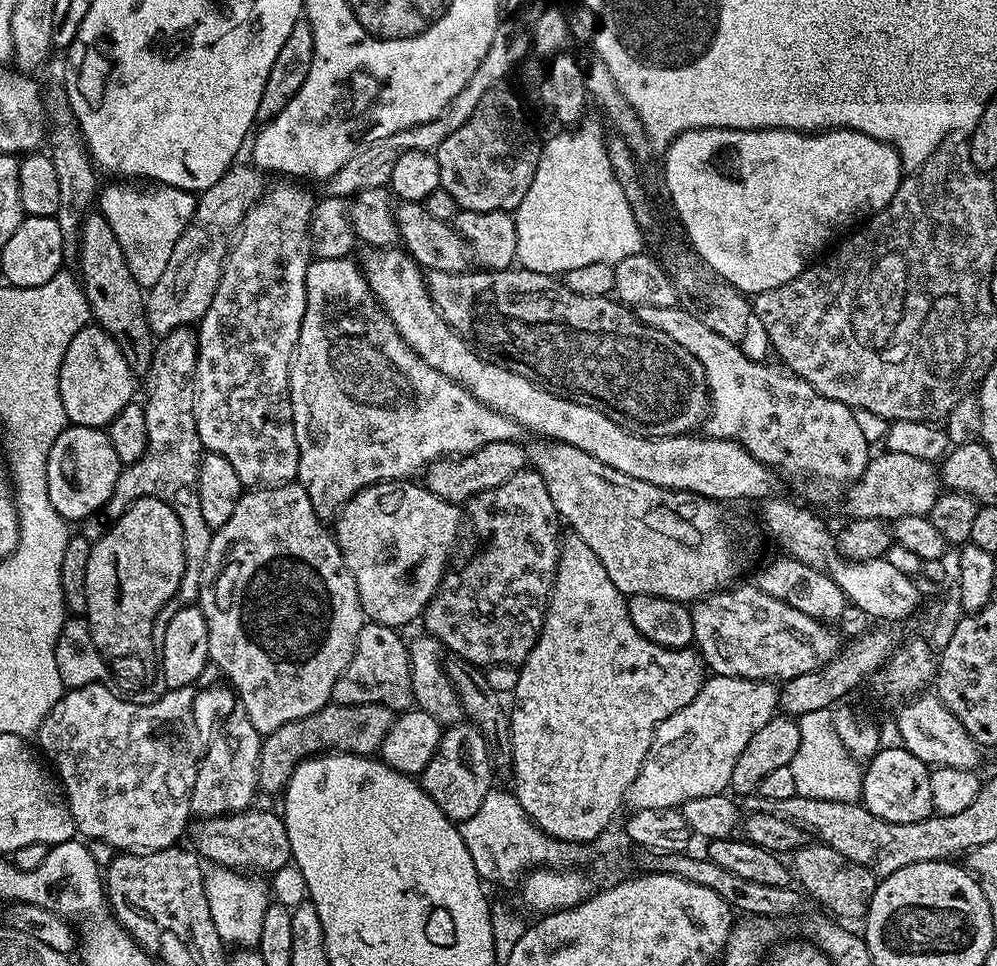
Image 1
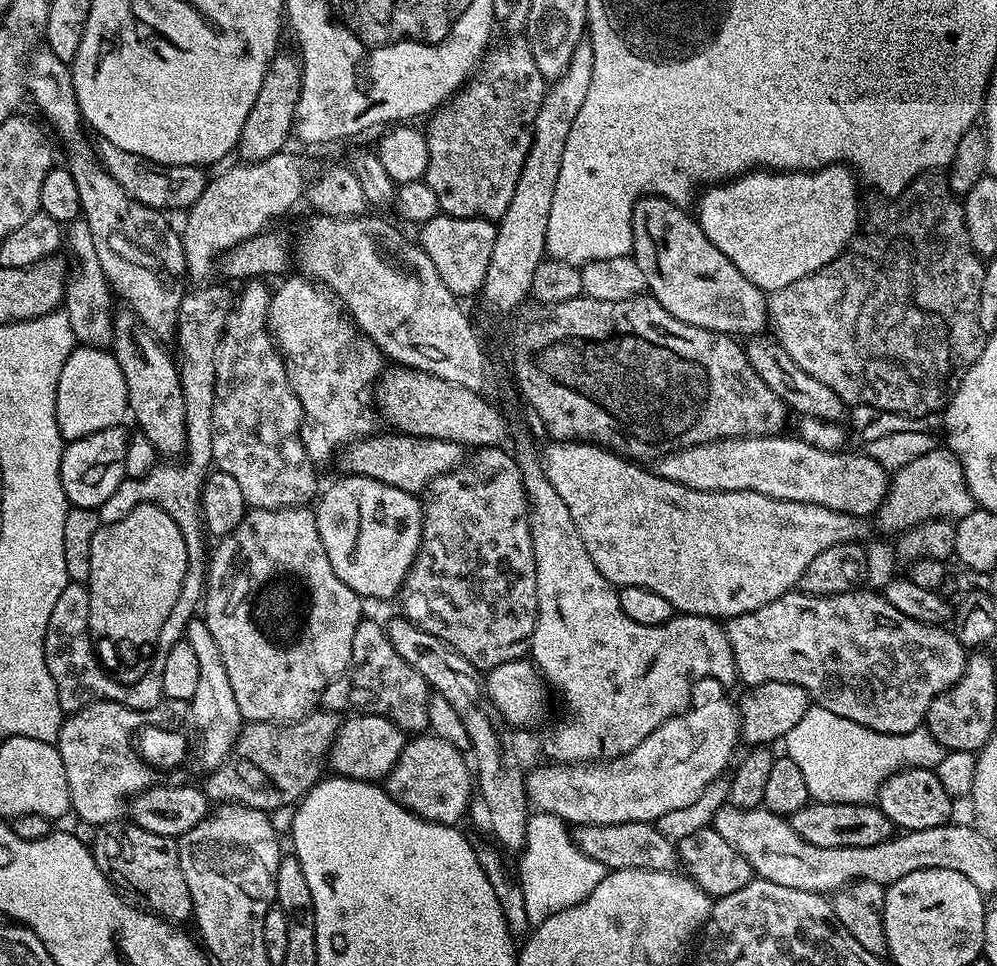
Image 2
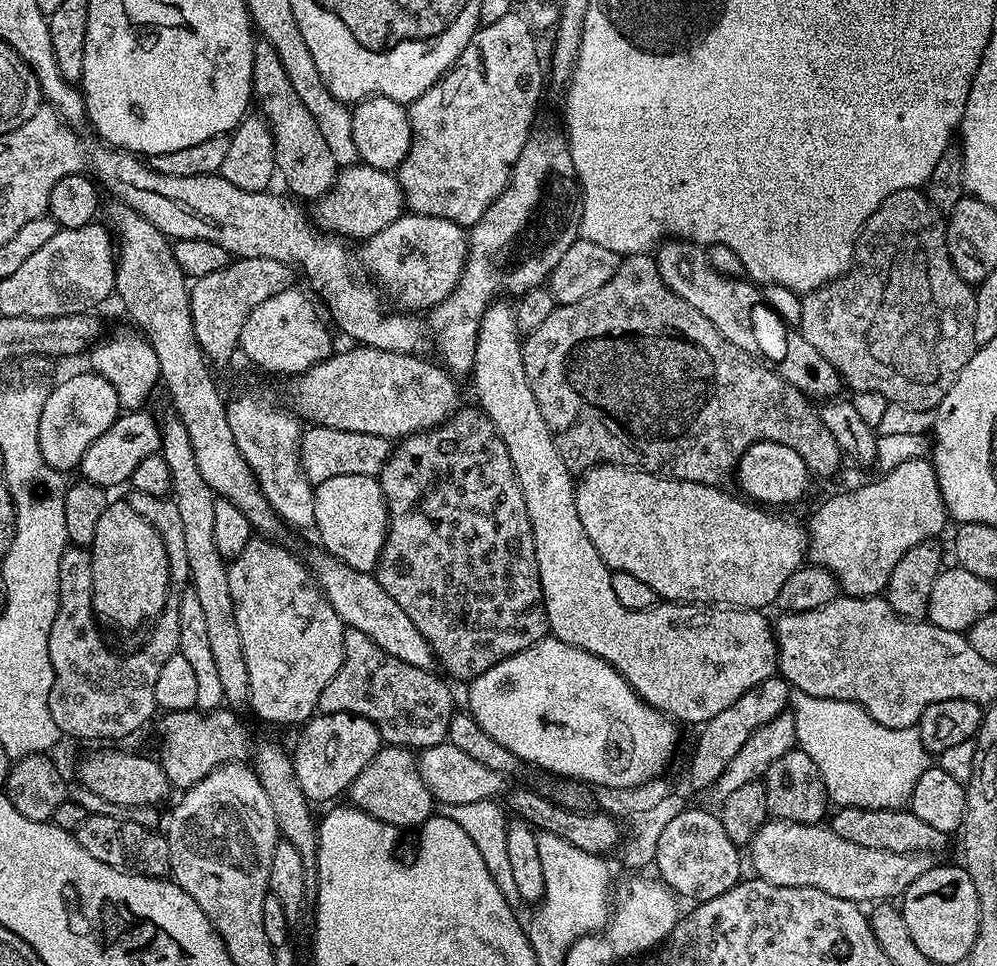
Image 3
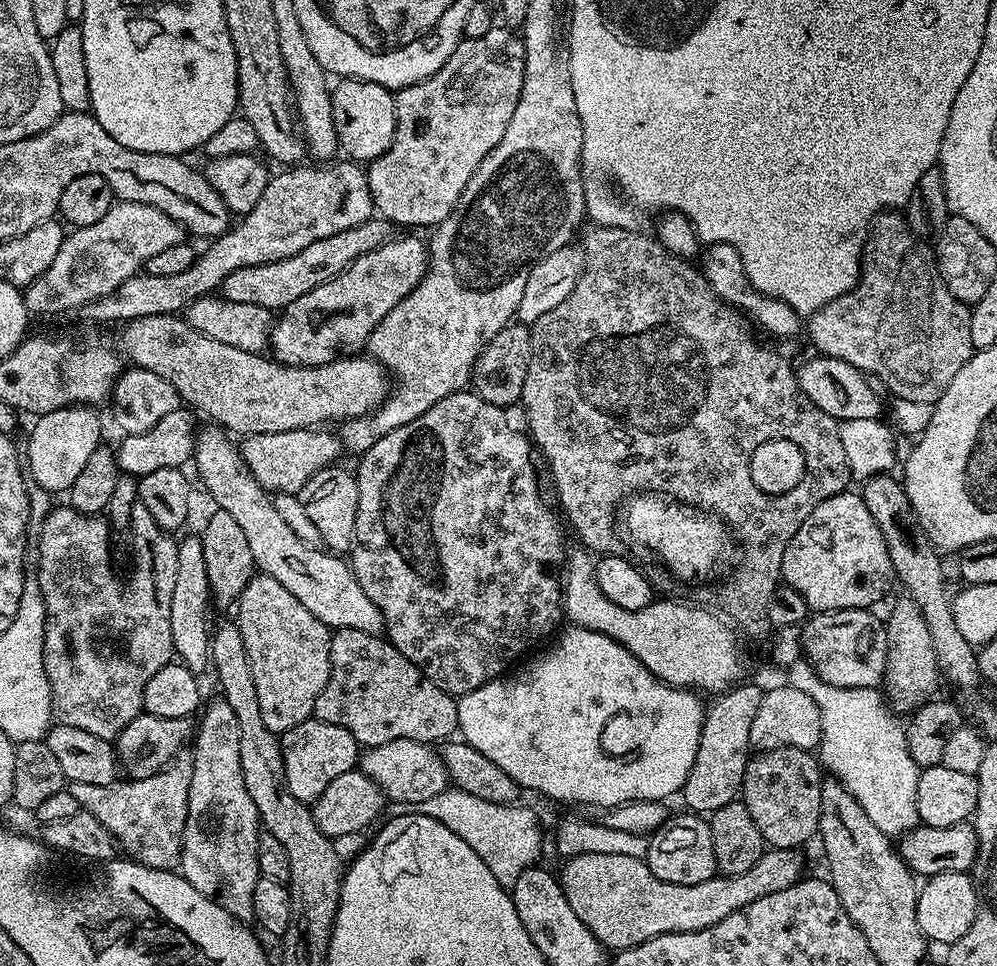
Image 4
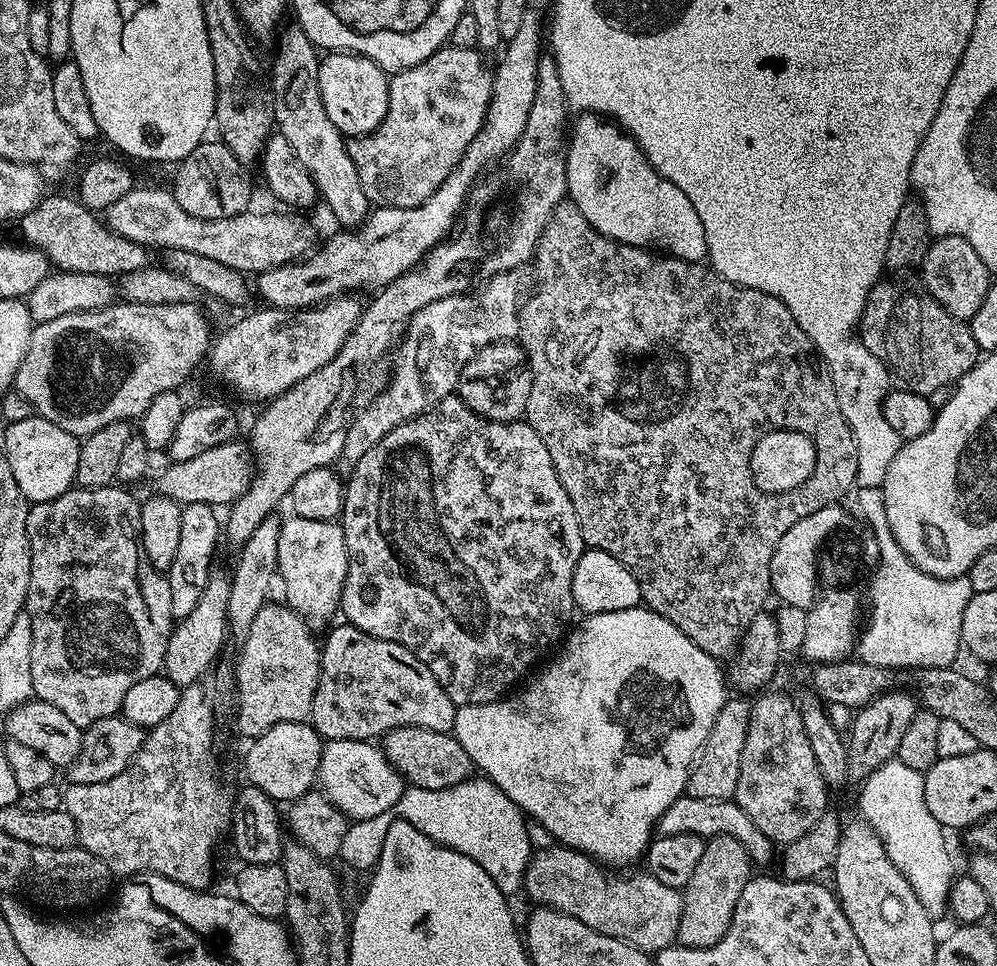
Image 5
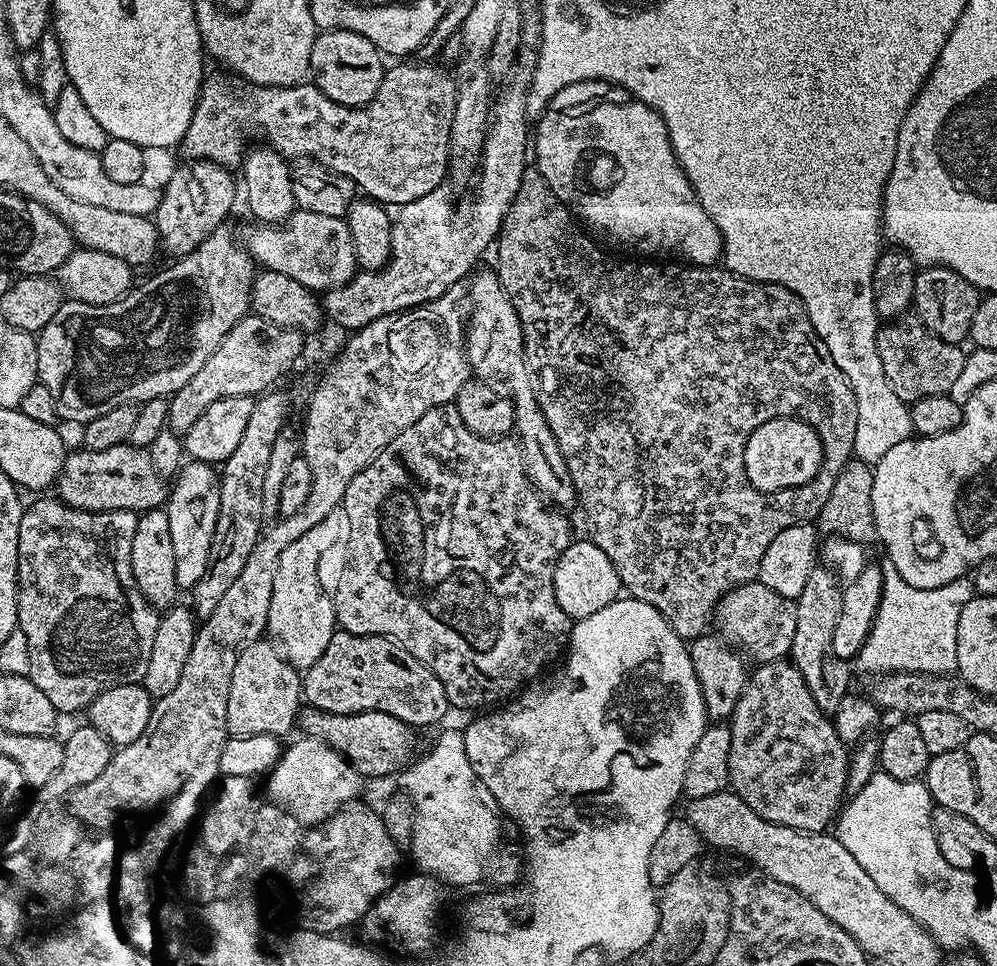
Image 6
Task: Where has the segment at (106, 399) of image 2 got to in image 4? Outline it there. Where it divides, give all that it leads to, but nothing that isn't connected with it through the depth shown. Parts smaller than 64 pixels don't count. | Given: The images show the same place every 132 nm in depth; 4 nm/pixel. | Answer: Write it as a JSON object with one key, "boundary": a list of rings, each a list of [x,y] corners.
{"boundary":[[[73,406],[35,417],[36,425],[28,436],[28,456],[26,452],[26,472],[35,487],[45,488],[49,494],[64,494],[71,488],[90,454],[102,444],[100,420],[92,412],[95,411],[88,406]]]}

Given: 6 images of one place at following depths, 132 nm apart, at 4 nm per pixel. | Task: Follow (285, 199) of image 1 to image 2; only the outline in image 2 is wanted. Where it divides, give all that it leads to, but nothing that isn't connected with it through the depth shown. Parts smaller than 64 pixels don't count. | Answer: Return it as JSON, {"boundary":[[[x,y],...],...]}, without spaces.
{"boundary":[[[259,278],[247,281],[241,287],[244,289],[235,297],[232,313],[228,316],[220,345],[216,351],[216,405],[212,411],[212,463],[219,471],[230,474],[230,478],[238,481],[238,487],[242,489],[242,498],[246,498],[249,509],[302,508],[311,505],[317,499],[322,484],[316,481],[317,465],[313,464],[311,458],[306,454],[306,446],[302,444],[300,437],[300,423],[305,420],[304,411],[290,386],[290,378],[284,365],[284,359],[280,356],[280,349],[277,348],[276,341],[272,339],[272,333],[268,331],[268,307],[272,302],[272,292],[264,284],[267,283]]]}

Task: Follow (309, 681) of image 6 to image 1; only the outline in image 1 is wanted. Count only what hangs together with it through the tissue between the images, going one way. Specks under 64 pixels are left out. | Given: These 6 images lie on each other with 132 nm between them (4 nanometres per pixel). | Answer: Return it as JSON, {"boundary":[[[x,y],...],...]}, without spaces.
{"boundary":[[[365,622],[362,630],[358,630],[358,642],[354,654],[350,658],[350,662],[346,666],[346,670],[338,678],[338,682],[334,682],[334,690],[332,691],[332,700],[337,704],[377,704],[378,706],[386,706],[393,712],[399,714],[401,712],[409,711],[413,707],[414,701],[412,699],[412,687],[410,686],[410,658],[408,657],[408,646],[405,637],[400,637],[401,633],[395,628],[386,626],[385,624],[374,624]]]}

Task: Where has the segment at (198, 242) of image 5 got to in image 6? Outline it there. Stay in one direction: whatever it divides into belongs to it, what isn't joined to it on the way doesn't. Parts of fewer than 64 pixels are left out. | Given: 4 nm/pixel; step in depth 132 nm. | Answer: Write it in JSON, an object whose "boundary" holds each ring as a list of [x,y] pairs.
{"boundary":[[[297,210],[282,224],[257,223],[255,227],[253,232],[242,236],[242,243],[261,269],[286,274],[286,278],[294,278],[294,282],[302,282],[302,286],[313,290],[340,288],[350,282],[358,271],[354,242],[350,236],[347,219]]]}

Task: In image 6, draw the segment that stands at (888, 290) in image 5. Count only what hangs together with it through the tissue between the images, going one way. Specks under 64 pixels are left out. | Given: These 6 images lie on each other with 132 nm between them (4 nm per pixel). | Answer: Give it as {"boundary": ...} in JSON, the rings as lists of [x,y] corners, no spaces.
{"boundary":[[[897,318],[885,323],[877,331],[878,358],[882,358],[882,370],[886,370],[888,385],[911,406],[916,400],[931,396],[946,396],[950,386],[962,371],[965,349],[938,338],[919,318]]]}

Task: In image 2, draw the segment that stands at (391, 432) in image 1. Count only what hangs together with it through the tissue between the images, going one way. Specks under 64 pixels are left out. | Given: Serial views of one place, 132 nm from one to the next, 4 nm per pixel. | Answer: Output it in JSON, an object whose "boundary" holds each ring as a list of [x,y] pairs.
{"boundary":[[[303,274],[295,275],[281,279],[277,283],[281,284],[272,292],[272,302],[268,307],[268,331],[280,349],[290,386],[304,411],[305,420],[300,423],[300,437],[306,446],[306,454],[313,464],[323,466],[347,444],[362,440],[377,431],[378,412],[374,407],[374,389],[376,381],[385,371],[386,357],[379,346],[370,342],[367,334],[351,320],[343,304],[331,292]]]}

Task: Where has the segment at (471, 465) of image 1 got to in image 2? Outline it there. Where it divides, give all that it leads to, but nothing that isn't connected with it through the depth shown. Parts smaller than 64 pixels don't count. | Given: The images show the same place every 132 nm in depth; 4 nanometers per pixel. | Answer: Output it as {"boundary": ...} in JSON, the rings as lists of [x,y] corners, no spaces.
{"boundary":[[[403,434],[380,435],[366,436],[362,440],[356,440],[352,444],[347,444],[345,448],[341,448],[338,453],[341,468],[339,471],[350,476],[374,478],[386,486],[420,494],[427,489],[430,482],[434,482],[434,478],[454,471],[466,459],[464,445],[455,444],[449,440]]]}

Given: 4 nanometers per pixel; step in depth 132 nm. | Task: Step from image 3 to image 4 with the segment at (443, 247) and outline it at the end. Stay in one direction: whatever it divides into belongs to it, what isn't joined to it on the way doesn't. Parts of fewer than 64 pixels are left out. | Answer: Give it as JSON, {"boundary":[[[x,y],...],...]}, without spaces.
{"boundary":[[[416,234],[389,238],[385,244],[380,244],[374,250],[359,256],[346,270],[342,270],[334,278],[322,282],[322,286],[314,286],[302,298],[290,302],[279,313],[278,319],[272,325],[270,337],[270,356],[279,364],[290,366],[322,366],[341,356],[351,356],[359,353],[365,347],[378,322],[406,298],[418,286],[418,282],[428,271],[428,244],[420,241]]]}

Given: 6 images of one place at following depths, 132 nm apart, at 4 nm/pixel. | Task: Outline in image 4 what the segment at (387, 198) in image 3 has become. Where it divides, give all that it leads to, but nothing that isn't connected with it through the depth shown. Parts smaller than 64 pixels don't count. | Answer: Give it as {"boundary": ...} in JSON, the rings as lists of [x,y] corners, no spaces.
{"boundary":[[[328,162],[323,166],[312,166],[316,168],[304,168],[305,166],[292,166],[287,170],[269,179],[266,190],[262,190],[262,198],[249,210],[243,213],[240,225],[229,227],[227,232],[215,237],[212,244],[205,252],[201,251],[196,260],[178,274],[170,274],[170,278],[161,276],[149,276],[137,274],[126,278],[120,286],[110,294],[106,294],[93,300],[92,303],[84,305],[82,312],[92,320],[100,324],[116,324],[146,318],[147,316],[171,316],[181,313],[193,301],[203,296],[211,296],[223,285],[234,270],[242,270],[246,266],[262,266],[270,262],[278,262],[282,258],[290,258],[298,254],[298,250],[306,250],[306,246],[314,246],[314,242],[322,242],[322,238],[330,238],[330,234],[342,234],[342,230],[350,230],[359,224],[373,219],[374,207],[372,205],[372,194],[368,185],[367,171],[359,163]]]}

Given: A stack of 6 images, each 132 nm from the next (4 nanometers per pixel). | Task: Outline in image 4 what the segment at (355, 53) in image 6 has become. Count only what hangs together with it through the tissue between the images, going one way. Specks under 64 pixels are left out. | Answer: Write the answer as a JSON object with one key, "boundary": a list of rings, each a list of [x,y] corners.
{"boundary":[[[344,78],[340,84],[331,89],[332,117],[334,130],[340,143],[340,152],[352,162],[371,162],[377,160],[386,150],[390,150],[390,142],[394,142],[396,129],[396,98],[389,89],[381,84],[366,80]]]}

